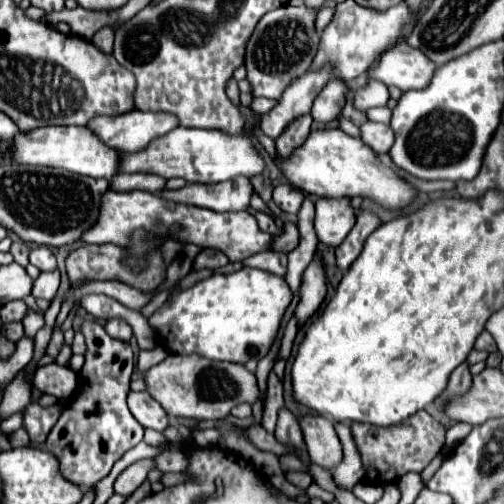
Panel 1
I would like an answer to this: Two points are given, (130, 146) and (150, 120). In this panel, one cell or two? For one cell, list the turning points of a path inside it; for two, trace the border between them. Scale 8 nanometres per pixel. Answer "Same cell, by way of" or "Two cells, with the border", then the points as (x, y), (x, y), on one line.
Same cell, by way of (138, 133)

